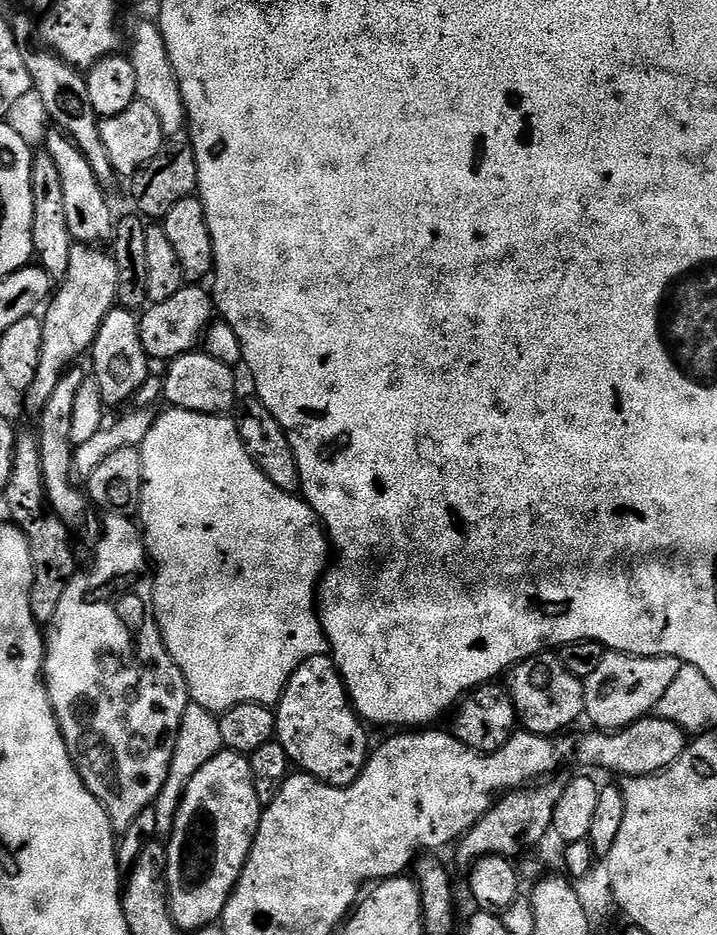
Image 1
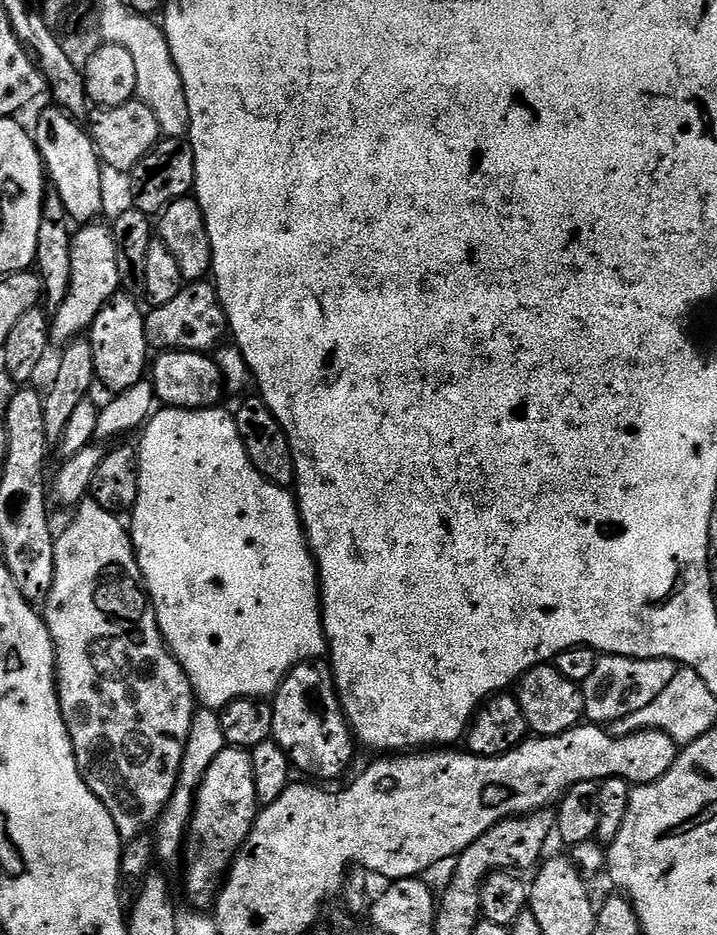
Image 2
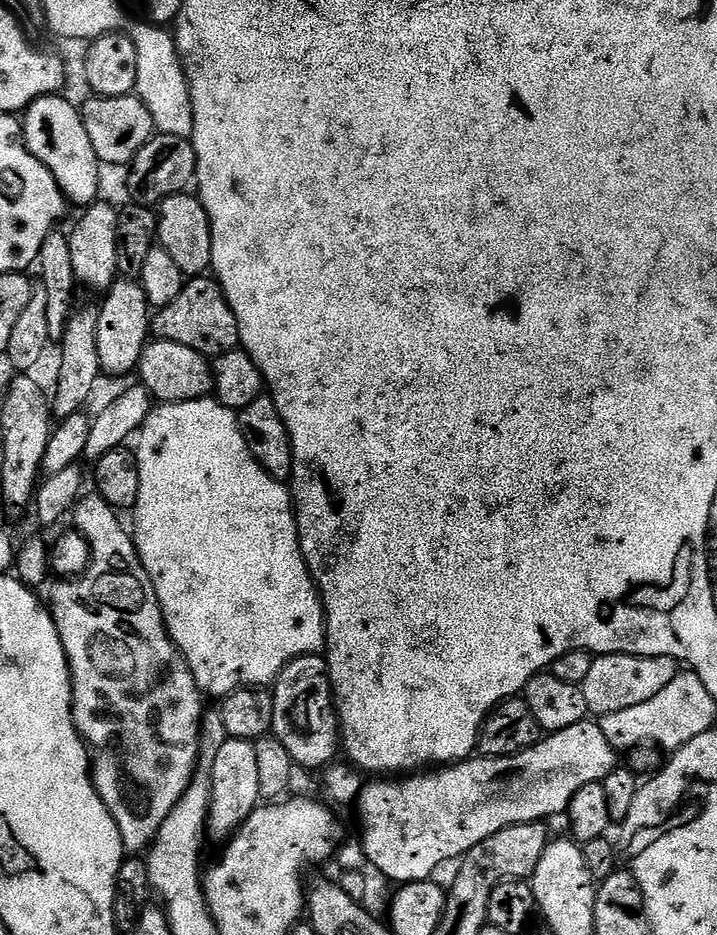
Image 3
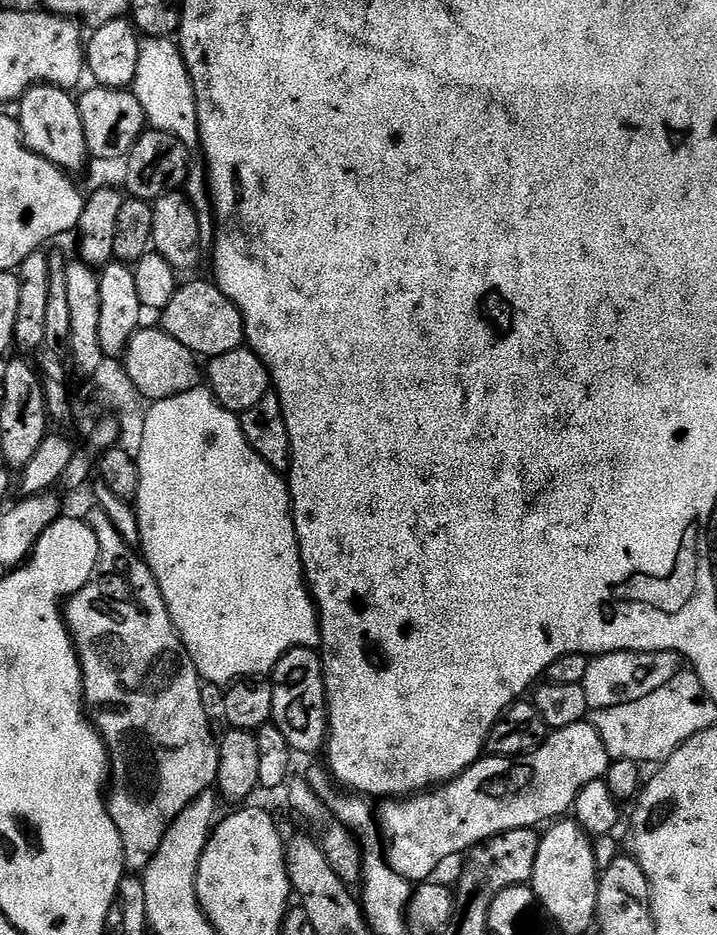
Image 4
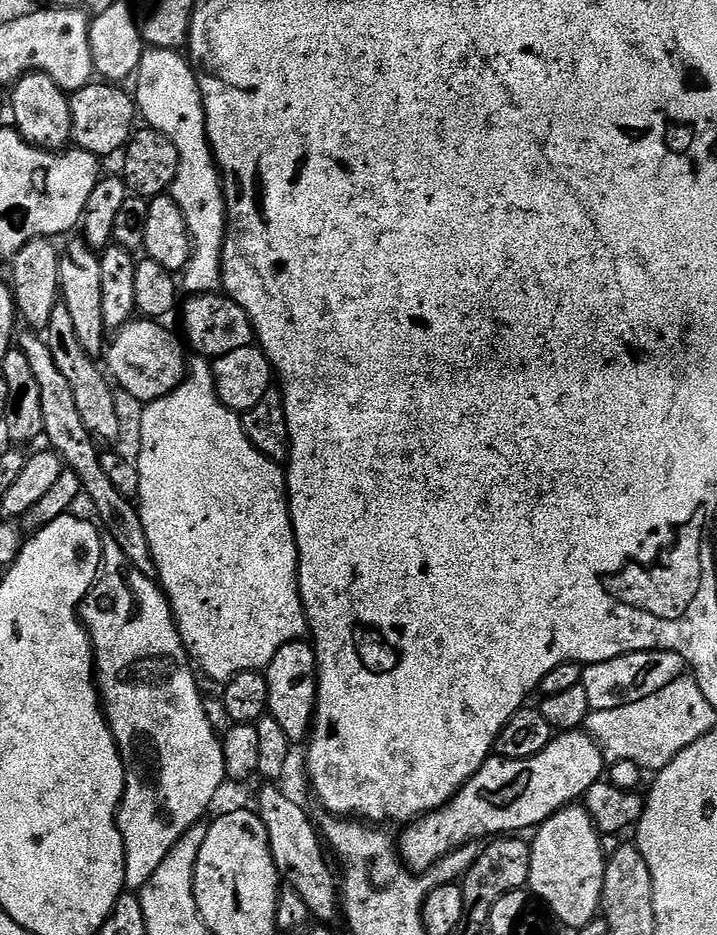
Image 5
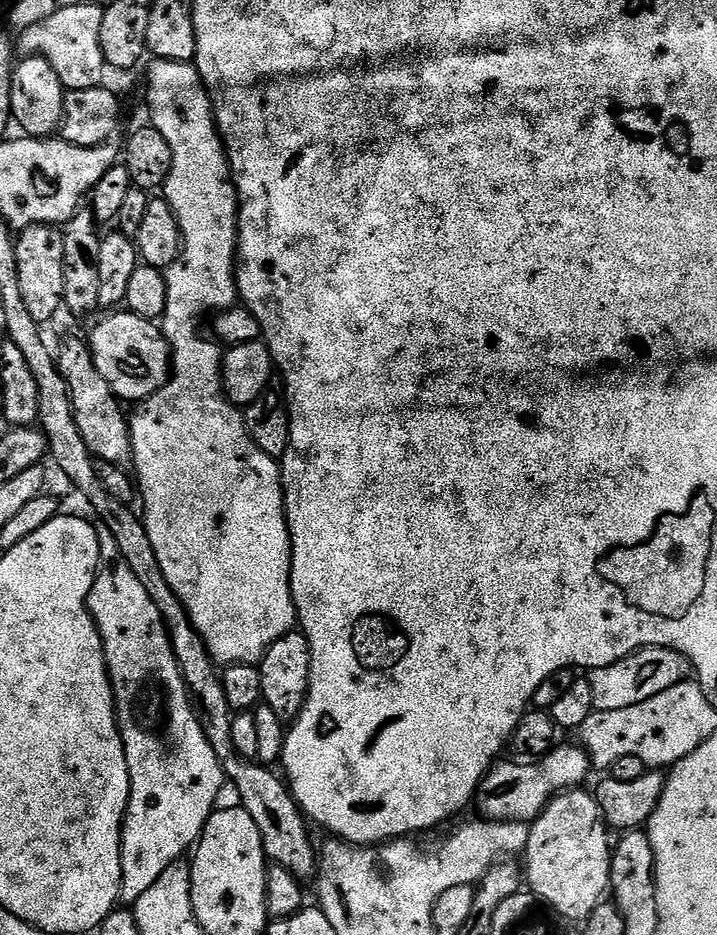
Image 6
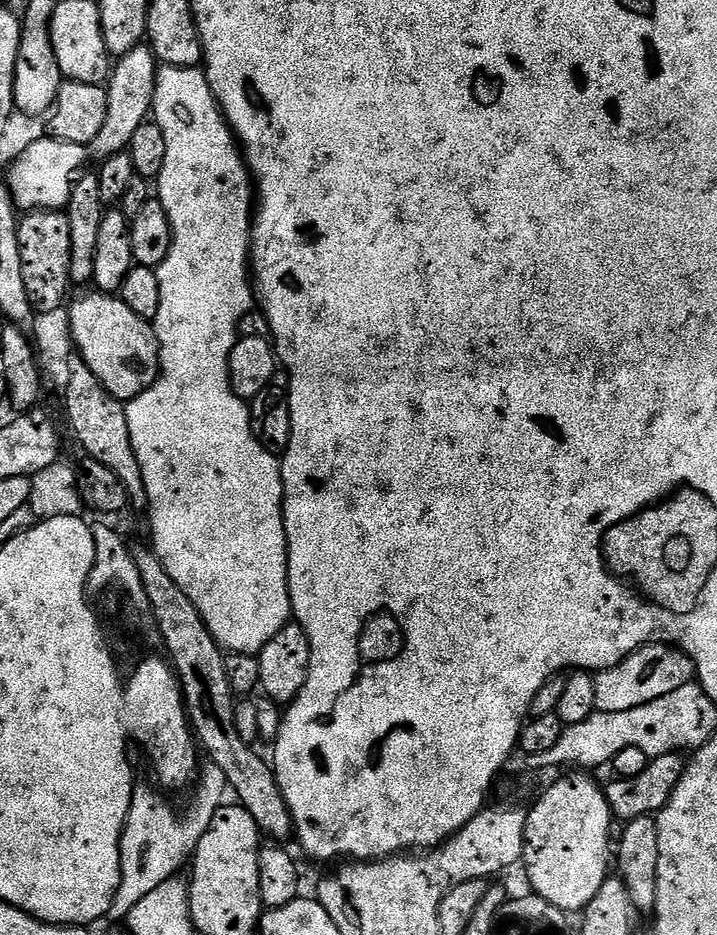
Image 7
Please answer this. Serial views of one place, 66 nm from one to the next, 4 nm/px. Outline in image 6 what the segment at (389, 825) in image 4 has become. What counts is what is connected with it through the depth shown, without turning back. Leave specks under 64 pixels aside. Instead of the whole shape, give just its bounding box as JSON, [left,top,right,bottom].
[474,743,593,822]

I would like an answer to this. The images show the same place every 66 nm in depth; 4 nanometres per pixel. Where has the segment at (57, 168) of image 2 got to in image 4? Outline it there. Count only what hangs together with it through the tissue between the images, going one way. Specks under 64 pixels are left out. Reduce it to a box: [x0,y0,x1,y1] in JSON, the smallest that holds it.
[18,84,89,174]

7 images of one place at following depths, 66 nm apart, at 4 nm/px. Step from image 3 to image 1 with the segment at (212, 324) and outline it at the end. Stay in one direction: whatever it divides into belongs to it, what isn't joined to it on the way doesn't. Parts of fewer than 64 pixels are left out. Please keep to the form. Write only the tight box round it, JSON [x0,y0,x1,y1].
[139,286,214,362]

